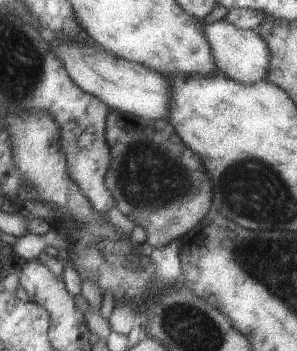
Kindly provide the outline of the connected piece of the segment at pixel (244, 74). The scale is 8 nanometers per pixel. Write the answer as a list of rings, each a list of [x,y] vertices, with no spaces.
[[[225,18],[211,23],[202,20],[202,24],[220,72],[243,83],[267,80],[271,67],[271,50],[264,37],[261,37],[256,30],[238,28]]]

